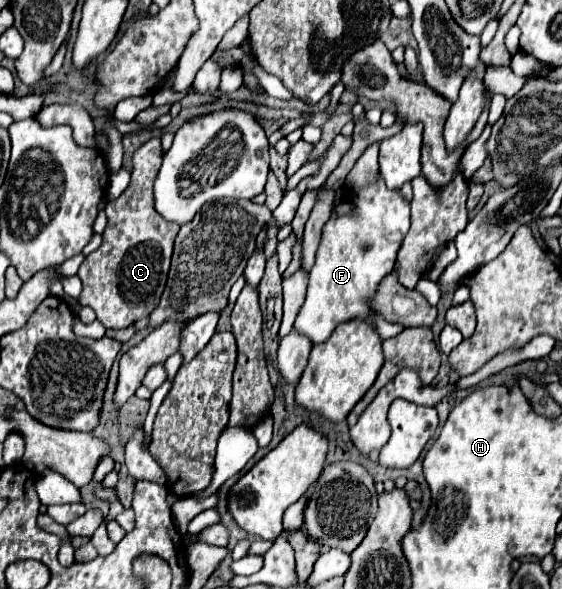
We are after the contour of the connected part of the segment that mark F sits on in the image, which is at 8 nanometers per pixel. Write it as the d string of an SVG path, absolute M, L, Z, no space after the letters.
M380 175L366 187L350 189L348 199L354 207L352 213L330 217L330 221L324 225L320 249L316 251L316 261L310 269L306 301L294 323L294 329L310 337L314 345L324 343L336 325L364 315L372 321L382 339L396 337L404 329L402 325L388 323L376 315L368 307L368 299L376 293L378 283L392 271L396 263L398 249L410 227L410 205L400 191L390 191Z

